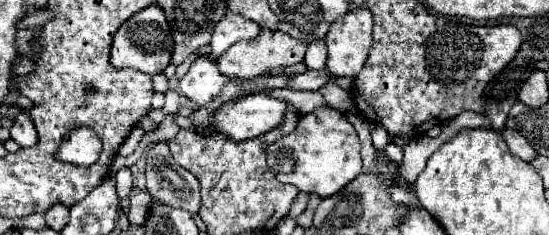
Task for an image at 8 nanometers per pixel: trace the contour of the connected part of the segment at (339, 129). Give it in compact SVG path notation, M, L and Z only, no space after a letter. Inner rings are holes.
M320 107L314 113L304 115L290 135L278 139L270 147L268 165L278 181L292 183L298 191L316 193L324 199L344 189L360 173L360 139L340 111Z

